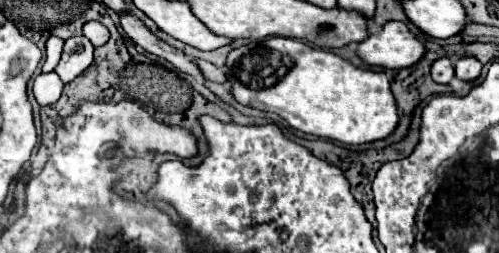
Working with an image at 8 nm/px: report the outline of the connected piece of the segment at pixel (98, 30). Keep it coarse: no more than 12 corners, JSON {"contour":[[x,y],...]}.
{"contour":[[99,21],[83,25],[85,35],[95,47],[109,41],[109,29]]}

